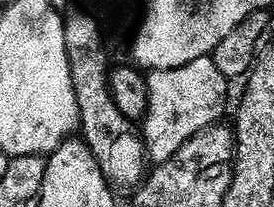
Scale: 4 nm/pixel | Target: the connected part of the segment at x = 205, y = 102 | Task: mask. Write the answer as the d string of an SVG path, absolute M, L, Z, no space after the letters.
M211 57L167 70L152 70L147 75L147 115L141 120L141 138L148 160L157 165L164 163L185 141L218 124L227 85L229 79L217 69Z

